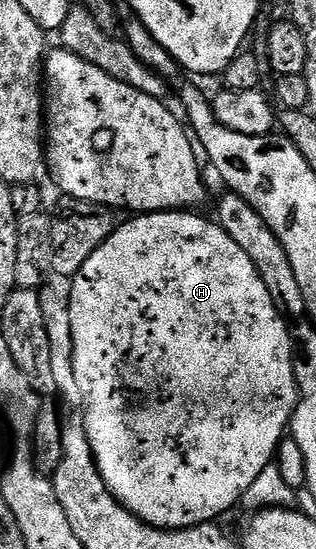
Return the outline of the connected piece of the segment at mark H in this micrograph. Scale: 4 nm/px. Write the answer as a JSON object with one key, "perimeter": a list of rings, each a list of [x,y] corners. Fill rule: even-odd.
{"perimeter":[[[176,210],[174,212],[144,212],[142,214],[132,215],[132,220],[127,220],[118,225],[115,233],[105,242],[101,242],[101,246],[97,246],[97,250],[93,250],[93,254],[89,254],[89,258],[85,258],[85,264],[81,266],[81,270],[70,281],[71,284],[71,300],[66,301],[68,310],[69,326],[71,327],[71,338],[73,340],[73,374],[76,378],[77,396],[83,399],[83,409],[81,415],[83,423],[87,425],[87,437],[89,438],[89,446],[91,453],[95,456],[95,465],[99,468],[100,475],[103,476],[103,482],[108,491],[118,504],[123,507],[126,512],[131,512],[138,520],[145,522],[154,528],[166,528],[174,530],[176,528],[192,528],[198,524],[209,524],[218,521],[218,516],[223,516],[230,510],[234,504],[238,505],[244,494],[249,490],[249,486],[253,486],[257,482],[257,474],[261,474],[261,470],[265,470],[276,459],[279,445],[285,439],[285,433],[288,431],[291,423],[291,413],[295,410],[295,401],[297,393],[295,391],[295,361],[293,359],[293,341],[291,339],[291,329],[288,321],[283,321],[283,316],[279,313],[276,299],[272,296],[265,286],[265,282],[261,282],[261,274],[257,274],[257,270],[253,266],[253,262],[249,262],[249,254],[245,254],[245,250],[241,250],[241,246],[237,246],[237,242],[233,242],[233,238],[229,238],[229,234],[225,234],[225,230],[214,219],[206,220],[203,216],[195,216],[191,210]]]}

